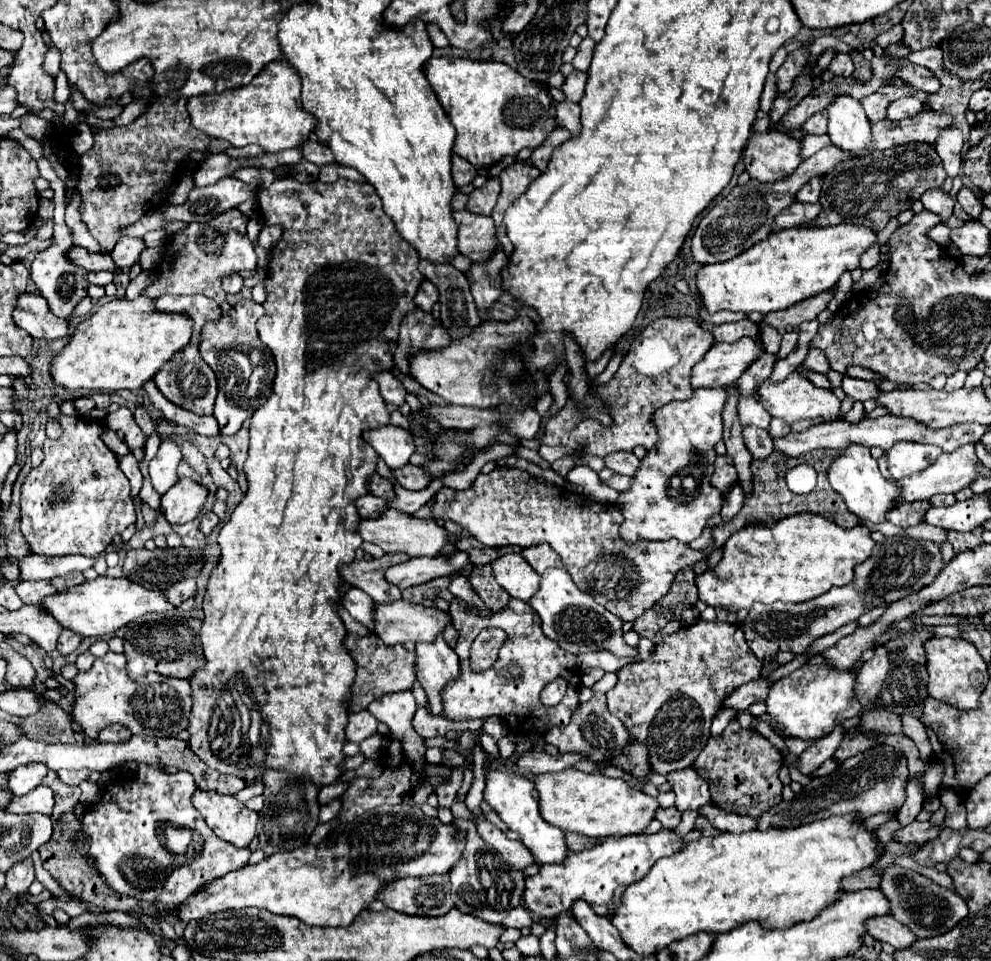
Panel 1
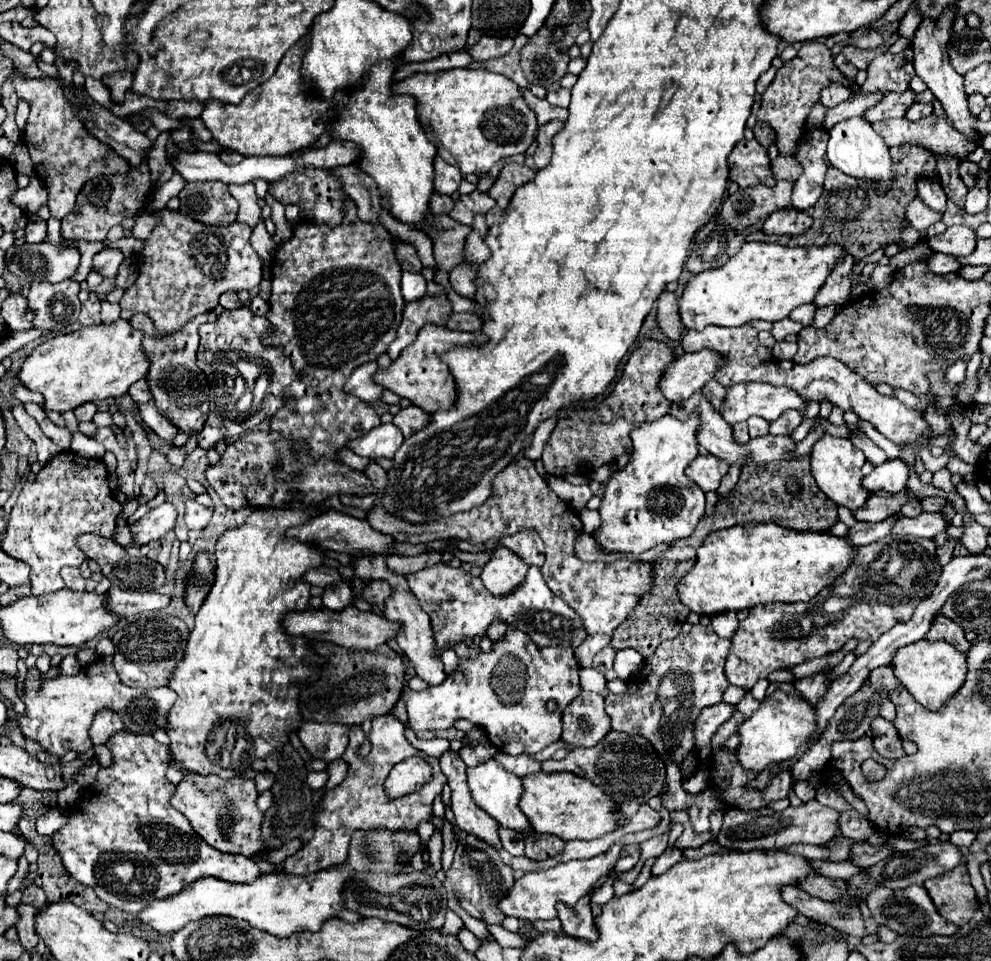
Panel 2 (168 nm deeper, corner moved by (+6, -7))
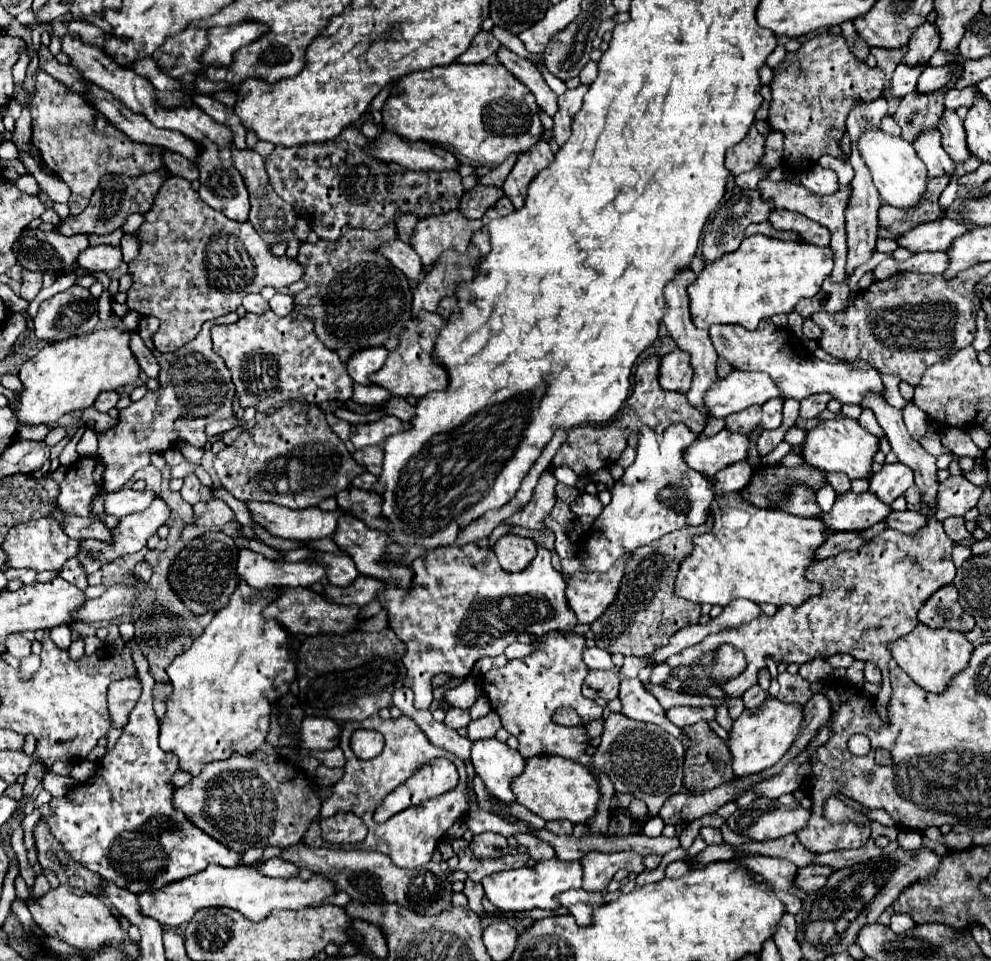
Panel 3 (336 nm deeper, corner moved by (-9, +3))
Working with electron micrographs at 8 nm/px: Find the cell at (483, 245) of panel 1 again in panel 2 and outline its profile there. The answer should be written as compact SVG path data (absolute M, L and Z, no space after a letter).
M428 216L430 222L434 222L432 228L424 228L424 232L434 242L434 256L440 270L450 272L452 268L460 266L464 262L464 244L466 236L472 230L472 226L464 226L450 216Z

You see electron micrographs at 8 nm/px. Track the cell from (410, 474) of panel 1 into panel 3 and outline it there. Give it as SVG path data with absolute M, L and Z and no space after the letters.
M369 446L369 448L363 448L363 450L355 450L351 454L367 472L379 476L381 474L381 468L383 468L383 450L381 446Z

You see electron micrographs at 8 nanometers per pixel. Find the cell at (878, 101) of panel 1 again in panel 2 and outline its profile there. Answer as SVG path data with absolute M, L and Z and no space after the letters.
M888 92L876 106L872 106L870 110L866 110L864 118L872 124L878 120L888 120L888 118L902 118L904 112L910 108L910 104L914 102L914 92Z

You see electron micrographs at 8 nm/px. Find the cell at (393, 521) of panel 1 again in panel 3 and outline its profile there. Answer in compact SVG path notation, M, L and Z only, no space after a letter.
M245 502L251 518L263 526L269 534L287 538L287 540L317 540L331 538L335 534L337 518L343 510L323 512L319 508L291 510L285 506L263 504L263 502Z

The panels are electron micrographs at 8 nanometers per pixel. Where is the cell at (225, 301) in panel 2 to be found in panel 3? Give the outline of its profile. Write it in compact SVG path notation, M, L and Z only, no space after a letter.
M247 294L243 298L243 306L247 312L253 312L253 314L265 314L269 310L269 304L267 300L263 300L261 294Z

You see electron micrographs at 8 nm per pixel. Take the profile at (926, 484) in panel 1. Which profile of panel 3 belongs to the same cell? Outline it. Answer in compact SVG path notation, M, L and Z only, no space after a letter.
M849 490L837 496L831 512L821 514L821 522L831 532L861 532L881 522L889 512L891 508L883 506L875 494L855 494Z

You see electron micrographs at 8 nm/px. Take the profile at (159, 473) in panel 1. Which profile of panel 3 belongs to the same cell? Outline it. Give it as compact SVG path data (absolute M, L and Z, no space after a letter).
M117 490L105 496L105 512L115 518L123 518L127 514L143 512L153 502L153 492L143 490Z

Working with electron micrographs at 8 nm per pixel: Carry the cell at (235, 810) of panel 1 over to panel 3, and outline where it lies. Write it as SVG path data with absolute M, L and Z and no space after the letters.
M255 752L249 756L231 756L203 766L201 774L173 792L173 806L181 810L199 830L227 846L243 852L247 848L293 846L299 844L307 826L319 816L323 796L309 782L305 772L291 768L275 752Z

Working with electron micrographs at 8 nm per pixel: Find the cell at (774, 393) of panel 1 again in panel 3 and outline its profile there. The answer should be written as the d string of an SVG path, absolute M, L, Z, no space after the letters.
M733 370L727 378L719 378L705 394L703 404L709 416L725 418L753 404L763 404L769 398L783 398L767 374Z

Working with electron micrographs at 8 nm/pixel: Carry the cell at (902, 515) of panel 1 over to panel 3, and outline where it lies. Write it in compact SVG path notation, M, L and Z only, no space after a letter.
M837 532L837 534L831 534L827 538L827 542L823 542L823 546L819 546L815 550L815 560L837 556L837 554L841 554L845 550L855 550L861 544L865 544L863 538L861 538L861 532Z

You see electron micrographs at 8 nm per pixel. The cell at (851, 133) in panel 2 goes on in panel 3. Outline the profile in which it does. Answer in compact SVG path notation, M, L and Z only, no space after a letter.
M867 128L859 140L861 158L871 170L873 184L879 190L879 198L895 208L915 208L927 190L927 168L917 156L915 148L901 136L889 136L881 128Z

